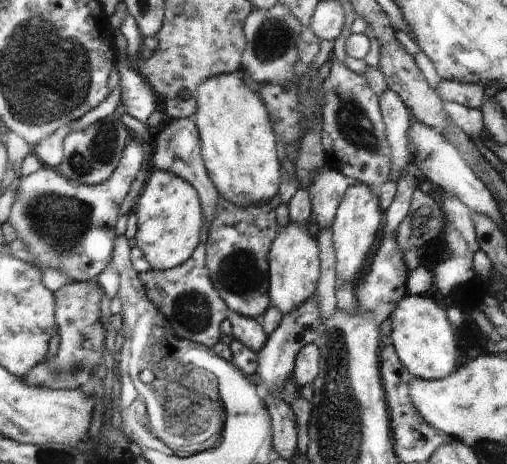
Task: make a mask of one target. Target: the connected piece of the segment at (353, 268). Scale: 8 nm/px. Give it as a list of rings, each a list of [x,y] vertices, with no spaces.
[[[353,184],[347,188],[347,194],[341,200],[340,208],[336,212],[335,222],[332,224],[331,236],[333,250],[335,250],[335,276],[336,280],[355,280],[361,272],[361,266],[367,258],[367,252],[371,250],[375,236],[381,228],[383,211],[379,208],[377,196],[365,186],[365,184]]]

